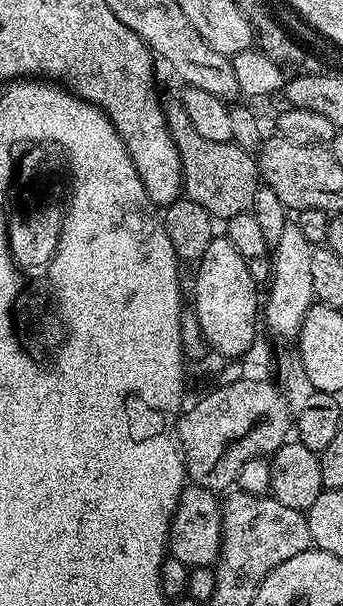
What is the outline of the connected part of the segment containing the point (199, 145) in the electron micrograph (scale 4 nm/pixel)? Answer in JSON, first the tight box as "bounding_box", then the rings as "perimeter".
{"bounding_box":[167,103,261,222],"perimeter":[[[182,103],[167,104],[167,129],[179,151],[183,167],[183,192],[186,199],[205,206],[205,210],[216,221],[225,222],[242,212],[250,212],[254,206],[254,195],[261,185],[261,173],[256,157],[235,143],[209,142],[201,138],[189,122]]]}

